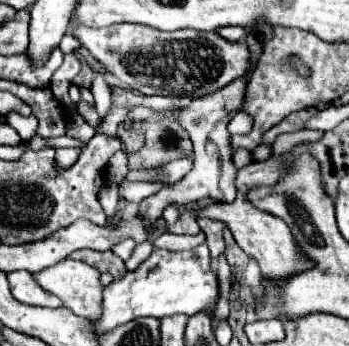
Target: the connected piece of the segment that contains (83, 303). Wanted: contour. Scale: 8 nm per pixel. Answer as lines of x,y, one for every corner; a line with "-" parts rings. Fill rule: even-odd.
64,259
40,273
34,273
36,283
40,283
44,291
56,295
66,309
86,319
100,317
102,285
98,277
100,273
94,267
74,259

